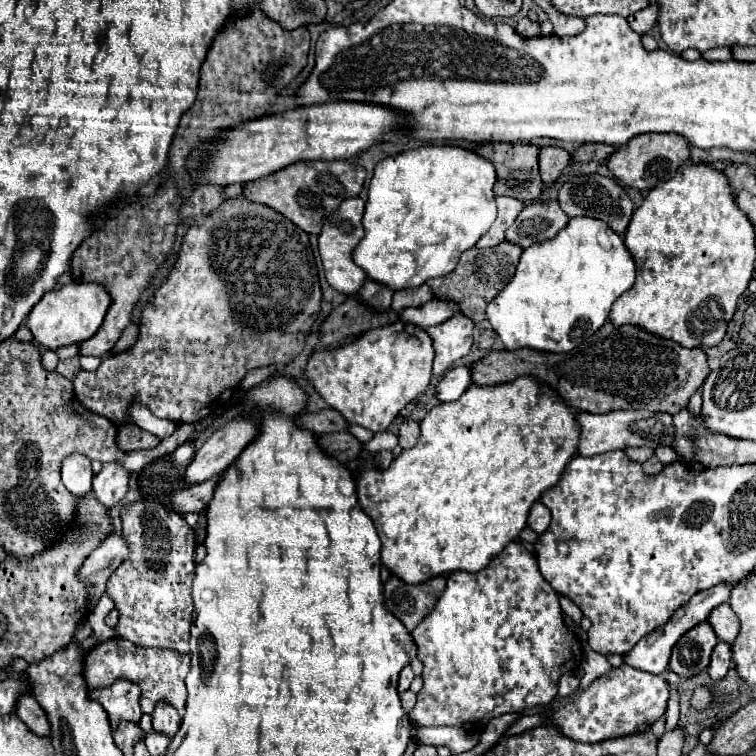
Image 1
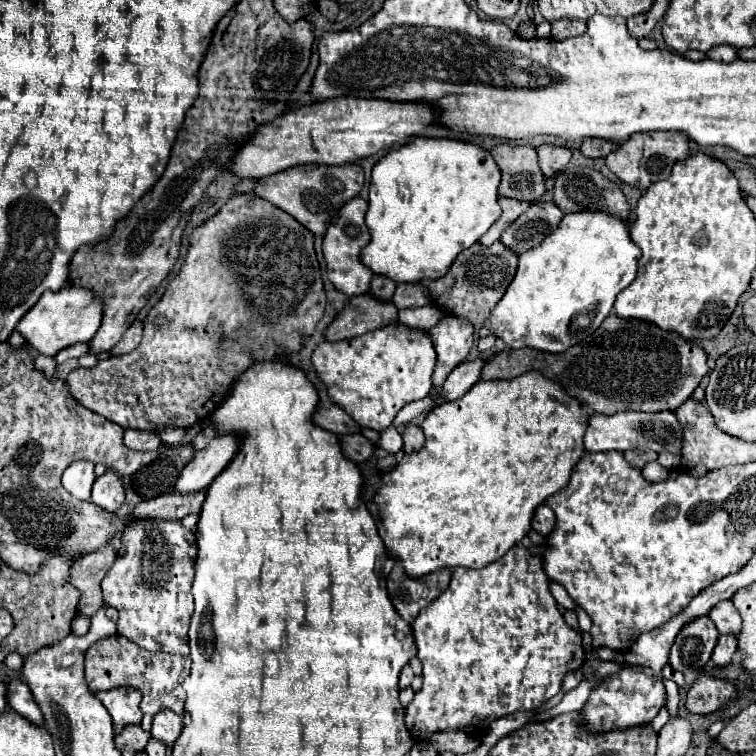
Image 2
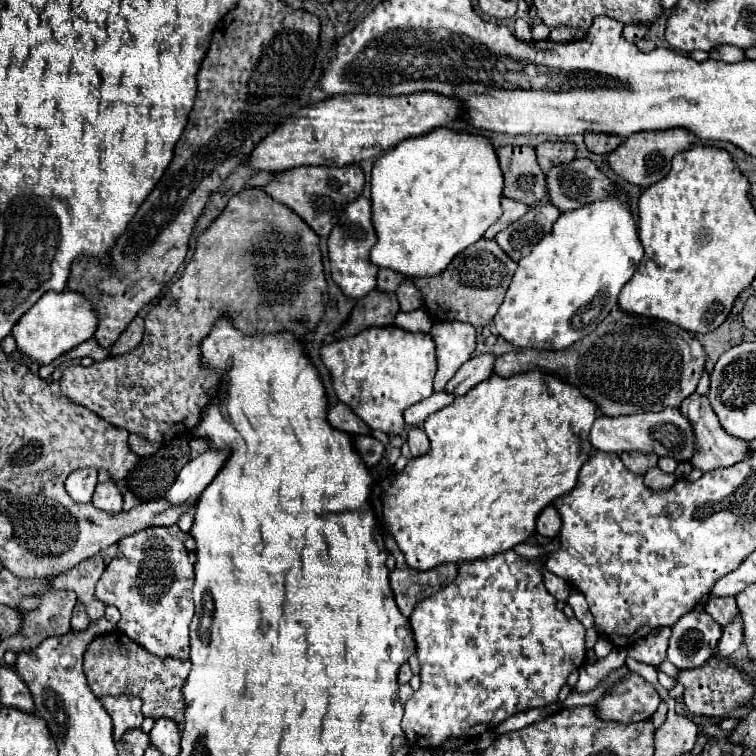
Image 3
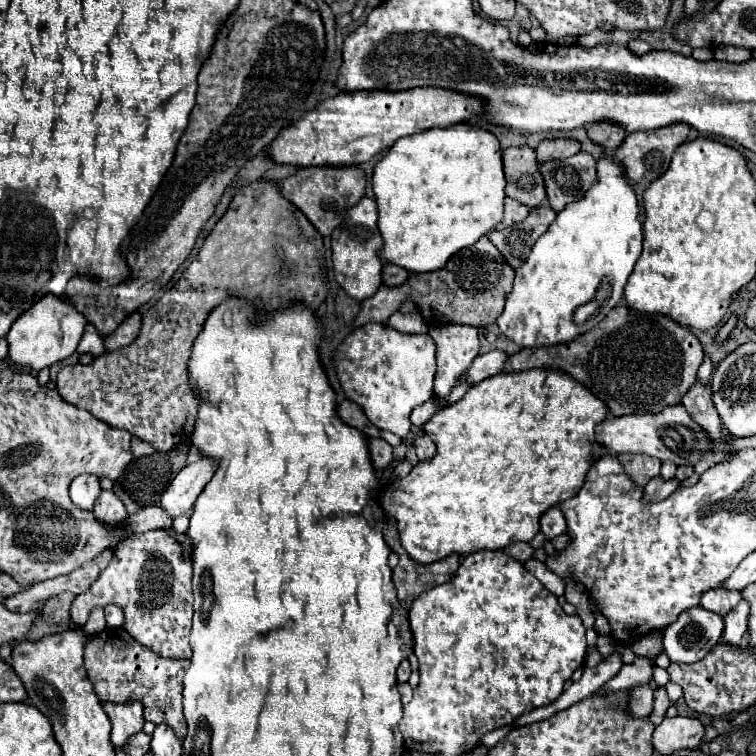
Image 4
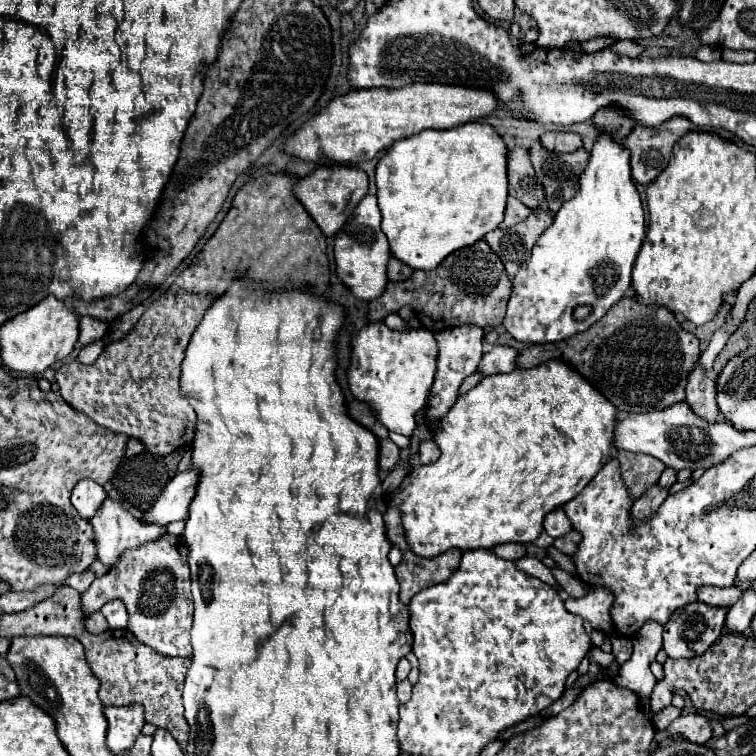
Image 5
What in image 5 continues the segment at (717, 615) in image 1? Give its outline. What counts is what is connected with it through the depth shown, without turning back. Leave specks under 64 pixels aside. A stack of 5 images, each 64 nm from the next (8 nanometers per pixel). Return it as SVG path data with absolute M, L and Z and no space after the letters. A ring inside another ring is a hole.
M702 586L698 588L698 600L712 604L712 606L732 606L738 596L742 594L742 590L734 588L714 588L714 586Z

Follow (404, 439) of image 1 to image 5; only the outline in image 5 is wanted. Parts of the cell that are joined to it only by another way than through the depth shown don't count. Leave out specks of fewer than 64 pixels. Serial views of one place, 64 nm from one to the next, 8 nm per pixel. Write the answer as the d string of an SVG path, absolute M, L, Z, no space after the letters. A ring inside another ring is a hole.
M422 442L420 444L420 462L426 466L426 464L432 464L440 458L440 448L436 446L436 442Z

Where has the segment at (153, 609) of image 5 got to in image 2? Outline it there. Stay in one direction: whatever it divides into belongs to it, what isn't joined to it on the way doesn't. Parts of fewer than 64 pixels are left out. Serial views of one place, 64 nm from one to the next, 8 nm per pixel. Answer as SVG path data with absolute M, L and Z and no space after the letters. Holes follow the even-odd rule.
M180 520L176 522L142 522L130 524L122 534L122 548L116 556L110 572L102 580L102 596L108 606L114 606L120 612L118 634L126 636L134 644L152 652L168 652L188 656L188 624L194 612L192 602L192 580L194 580L194 562L196 562L196 538L194 532L186 530ZM78 614L74 620L72 620L72 632L76 634L76 636L82 636L82 634L86 634L90 627L90 619L84 614Z

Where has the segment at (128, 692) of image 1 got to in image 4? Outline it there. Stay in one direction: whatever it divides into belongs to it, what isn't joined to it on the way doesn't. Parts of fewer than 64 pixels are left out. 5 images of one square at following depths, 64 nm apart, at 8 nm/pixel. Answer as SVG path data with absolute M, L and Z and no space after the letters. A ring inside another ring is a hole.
M126 702L126 704L102 704L104 712L108 714L112 722L112 732L110 732L110 742L114 748L122 748L130 736L142 730L144 726L144 716L142 716L142 704L138 702Z

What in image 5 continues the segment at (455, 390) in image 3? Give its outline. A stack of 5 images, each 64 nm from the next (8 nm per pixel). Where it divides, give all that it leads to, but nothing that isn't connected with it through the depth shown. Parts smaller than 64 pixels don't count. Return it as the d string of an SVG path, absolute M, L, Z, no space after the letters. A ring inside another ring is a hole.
M494 346L488 354L482 356L482 364L478 370L484 372L484 376L500 374L500 372L512 372L516 370L518 350L512 346Z

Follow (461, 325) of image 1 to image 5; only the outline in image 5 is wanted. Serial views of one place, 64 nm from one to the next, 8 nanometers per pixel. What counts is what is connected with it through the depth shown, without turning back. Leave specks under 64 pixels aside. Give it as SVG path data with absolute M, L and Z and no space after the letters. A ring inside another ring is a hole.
M464 324L462 328L448 328L446 332L438 332L436 340L438 340L438 372L436 372L436 378L434 378L430 396L428 396L428 404L426 404L426 422L432 428L436 428L440 418L458 400L458 390L464 378L478 370L478 364L482 360L484 330L474 324Z

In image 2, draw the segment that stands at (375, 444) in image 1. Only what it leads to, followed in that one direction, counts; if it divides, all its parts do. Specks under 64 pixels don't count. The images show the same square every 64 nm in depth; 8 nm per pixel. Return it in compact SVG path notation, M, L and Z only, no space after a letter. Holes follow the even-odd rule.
M391 425L380 433L380 440L375 444L379 449L384 449L389 453L396 454L403 448L403 438L397 429Z

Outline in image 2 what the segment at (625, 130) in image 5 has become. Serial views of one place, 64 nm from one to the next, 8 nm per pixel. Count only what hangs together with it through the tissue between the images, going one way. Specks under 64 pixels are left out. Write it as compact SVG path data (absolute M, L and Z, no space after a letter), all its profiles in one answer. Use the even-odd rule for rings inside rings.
M584 138L582 142L582 154L584 156L592 156L592 158L604 158L608 156L612 150L616 150L618 144L612 140L600 140L600 138Z

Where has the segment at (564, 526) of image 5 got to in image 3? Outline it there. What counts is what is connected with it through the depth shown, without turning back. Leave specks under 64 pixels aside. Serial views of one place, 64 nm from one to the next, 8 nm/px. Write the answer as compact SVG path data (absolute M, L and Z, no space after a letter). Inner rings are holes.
M554 506L544 508L544 512L542 512L542 514L538 516L538 520L536 520L536 530L538 530L538 534L554 538L554 536L558 536L560 528L562 528L562 518L560 518L560 514L556 512L556 508L554 508Z

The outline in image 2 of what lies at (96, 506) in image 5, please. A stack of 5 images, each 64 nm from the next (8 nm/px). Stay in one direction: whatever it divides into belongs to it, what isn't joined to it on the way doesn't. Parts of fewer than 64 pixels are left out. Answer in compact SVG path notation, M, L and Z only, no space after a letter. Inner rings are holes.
M74 462L70 464L70 468L66 468L62 476L64 488L78 500L90 500L94 480L94 464L90 462Z

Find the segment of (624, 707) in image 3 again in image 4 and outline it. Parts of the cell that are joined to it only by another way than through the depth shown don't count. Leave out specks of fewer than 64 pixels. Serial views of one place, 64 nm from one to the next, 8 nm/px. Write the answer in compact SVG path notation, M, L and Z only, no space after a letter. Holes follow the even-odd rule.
M638 686L630 690L632 702L630 702L630 712L636 718L644 718L652 712L652 688L650 686Z

